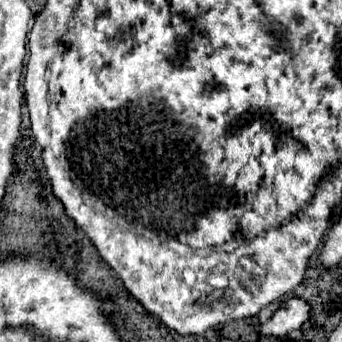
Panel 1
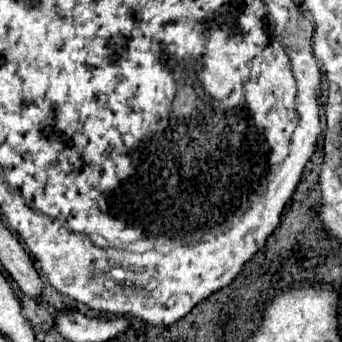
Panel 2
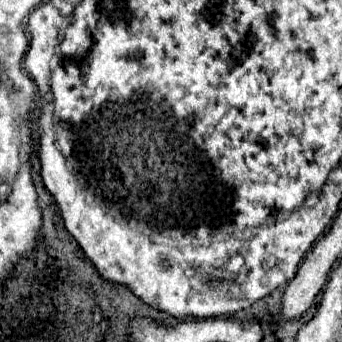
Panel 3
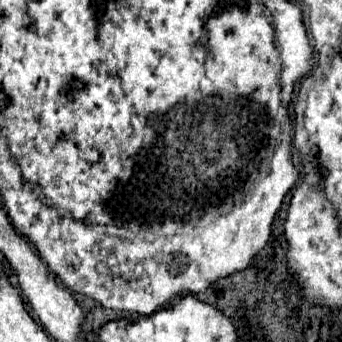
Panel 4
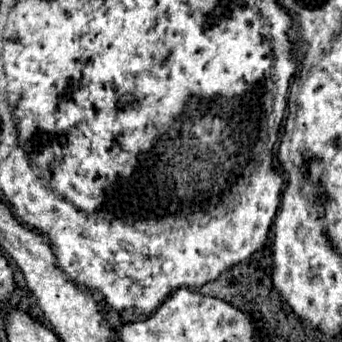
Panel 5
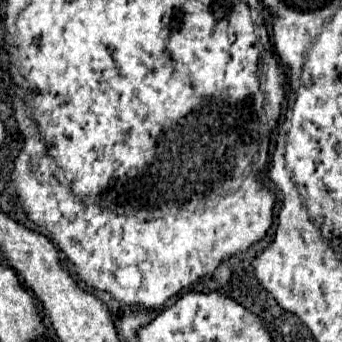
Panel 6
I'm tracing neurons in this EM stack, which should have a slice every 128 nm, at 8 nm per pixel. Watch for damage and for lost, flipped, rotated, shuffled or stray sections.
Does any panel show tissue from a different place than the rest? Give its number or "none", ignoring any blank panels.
none

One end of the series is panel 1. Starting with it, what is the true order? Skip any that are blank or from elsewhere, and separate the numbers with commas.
1, 2, 3, 4, 5, 6

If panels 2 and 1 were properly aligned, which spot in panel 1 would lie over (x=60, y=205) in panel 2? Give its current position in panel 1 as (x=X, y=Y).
(x=270, y=207)

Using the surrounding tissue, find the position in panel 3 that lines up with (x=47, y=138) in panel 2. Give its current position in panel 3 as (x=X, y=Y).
(x=293, y=138)

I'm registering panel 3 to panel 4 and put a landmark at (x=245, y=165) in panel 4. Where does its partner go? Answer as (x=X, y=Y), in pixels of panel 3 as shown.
(x=96, y=165)

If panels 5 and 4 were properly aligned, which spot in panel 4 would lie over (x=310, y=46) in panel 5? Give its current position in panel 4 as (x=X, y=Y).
(x=308, y=44)

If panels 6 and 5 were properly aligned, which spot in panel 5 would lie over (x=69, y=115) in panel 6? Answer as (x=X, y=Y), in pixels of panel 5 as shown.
(x=64, y=117)

